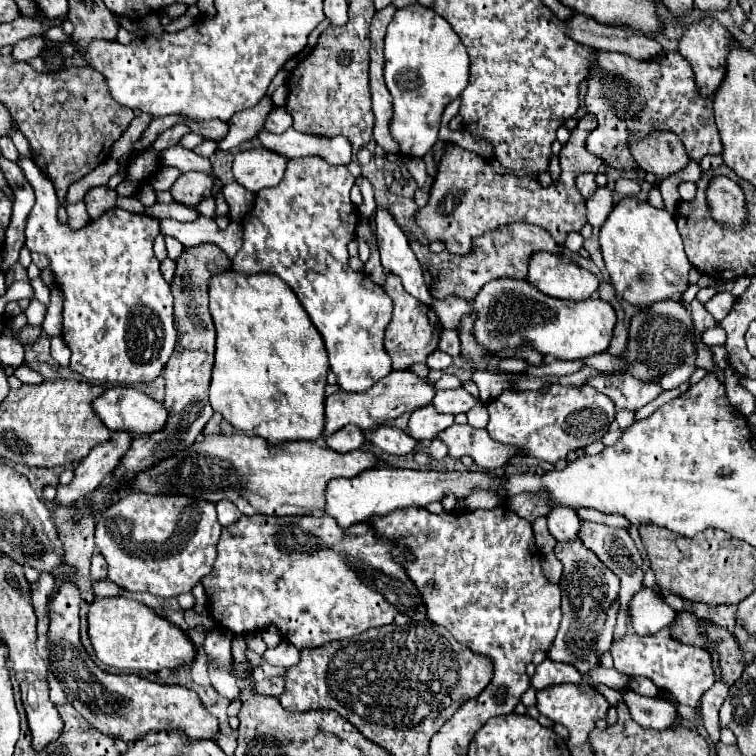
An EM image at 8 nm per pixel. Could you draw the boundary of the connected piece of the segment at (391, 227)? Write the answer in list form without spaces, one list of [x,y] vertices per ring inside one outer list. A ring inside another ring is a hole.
[[[378,206],[376,222],[376,236],[378,236],[378,250],[382,258],[382,266],[390,272],[400,276],[402,286],[408,294],[412,294],[422,304],[432,306],[432,296],[424,284],[420,262],[414,258],[414,252],[408,244],[406,234],[396,224],[394,216]]]

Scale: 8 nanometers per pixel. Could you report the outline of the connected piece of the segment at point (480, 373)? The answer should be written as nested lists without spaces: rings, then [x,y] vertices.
[[[476,370],[472,376],[474,384],[480,390],[480,400],[482,402],[490,402],[496,398],[496,394],[500,390],[508,390],[510,384],[514,382],[514,376],[506,376],[506,374],[492,374],[488,370]]]

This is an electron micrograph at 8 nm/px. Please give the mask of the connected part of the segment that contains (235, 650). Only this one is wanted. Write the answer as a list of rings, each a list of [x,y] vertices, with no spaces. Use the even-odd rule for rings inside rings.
[[[234,636],[232,638],[232,658],[234,658],[234,662],[246,662],[244,652],[246,652],[244,636]]]

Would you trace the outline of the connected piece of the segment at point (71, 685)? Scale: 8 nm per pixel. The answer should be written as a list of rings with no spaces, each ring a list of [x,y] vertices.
[[[64,580],[58,588],[58,592],[52,596],[50,606],[48,606],[48,662],[50,662],[50,670],[56,676],[56,680],[60,682],[62,690],[68,696],[68,702],[90,722],[94,724],[100,732],[110,734],[110,736],[122,736],[128,744],[142,738],[144,734],[156,730],[182,730],[184,734],[192,736],[192,738],[212,738],[218,732],[218,720],[202,706],[198,694],[194,694],[192,690],[186,690],[182,686],[166,686],[166,684],[156,684],[150,682],[146,678],[140,678],[136,674],[112,674],[112,672],[104,672],[102,668],[98,668],[92,658],[88,656],[86,648],[82,646],[80,640],[80,592],[78,586],[74,582]]]

